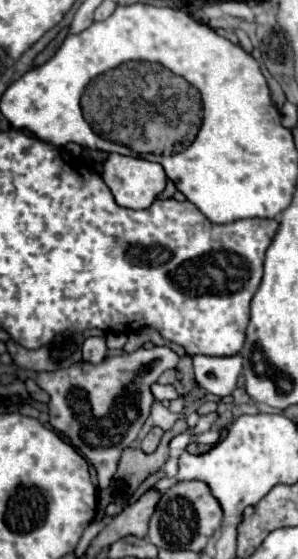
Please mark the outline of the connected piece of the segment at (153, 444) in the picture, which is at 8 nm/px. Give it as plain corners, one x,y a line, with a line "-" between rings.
154,427
154,429
144,437
144,441
142,441
140,449
142,449
144,453
152,453
152,451
158,447
158,443
160,443
162,435
164,435
164,431
162,431
160,427

